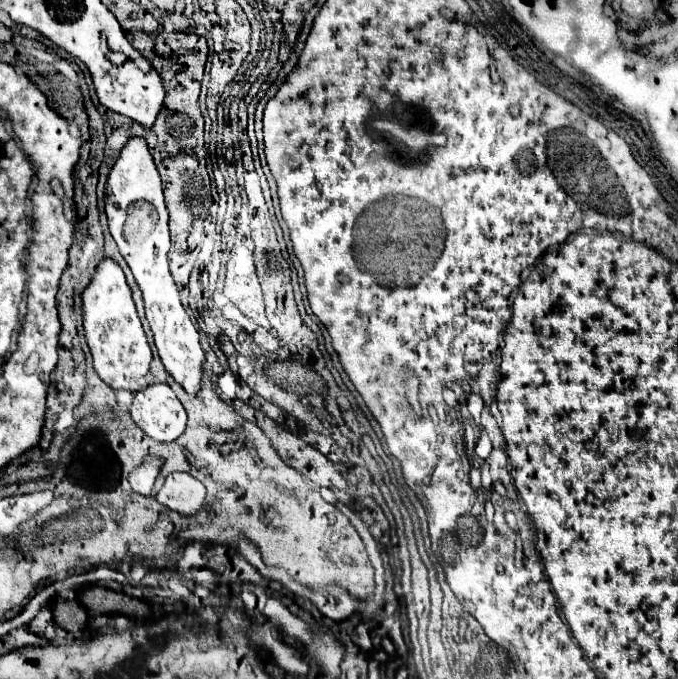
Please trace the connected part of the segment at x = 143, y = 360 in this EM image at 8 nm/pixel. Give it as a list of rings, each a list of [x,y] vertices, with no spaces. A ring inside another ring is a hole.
[[[108,257],[98,263],[92,281],[82,291],[82,325],[86,343],[94,357],[94,369],[104,383],[108,383],[112,389],[136,389],[138,381],[146,377],[150,369],[152,351],[138,319],[124,271]]]

